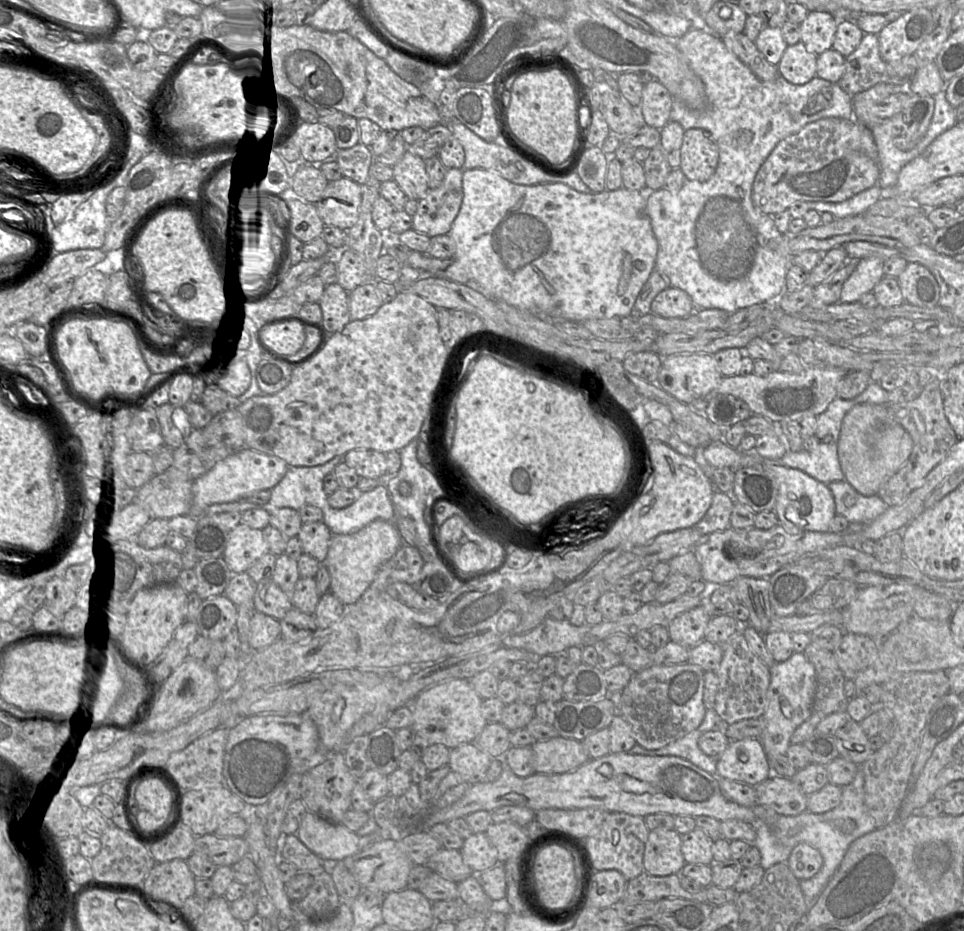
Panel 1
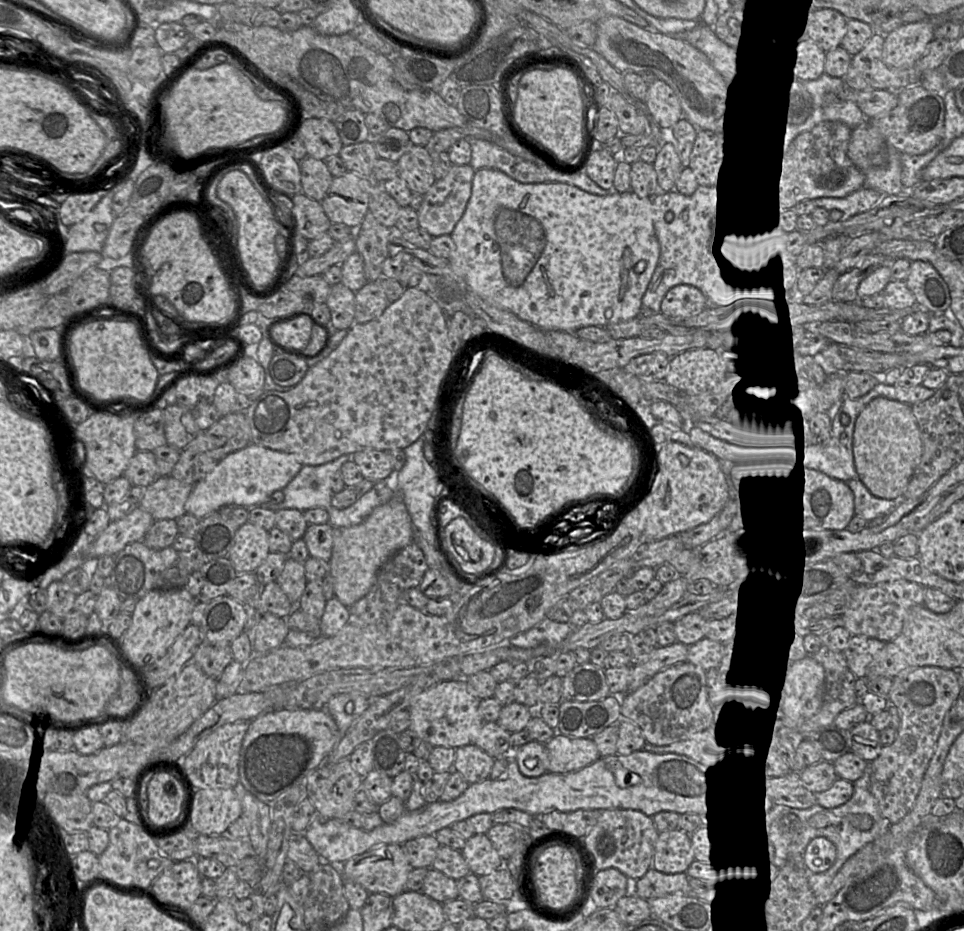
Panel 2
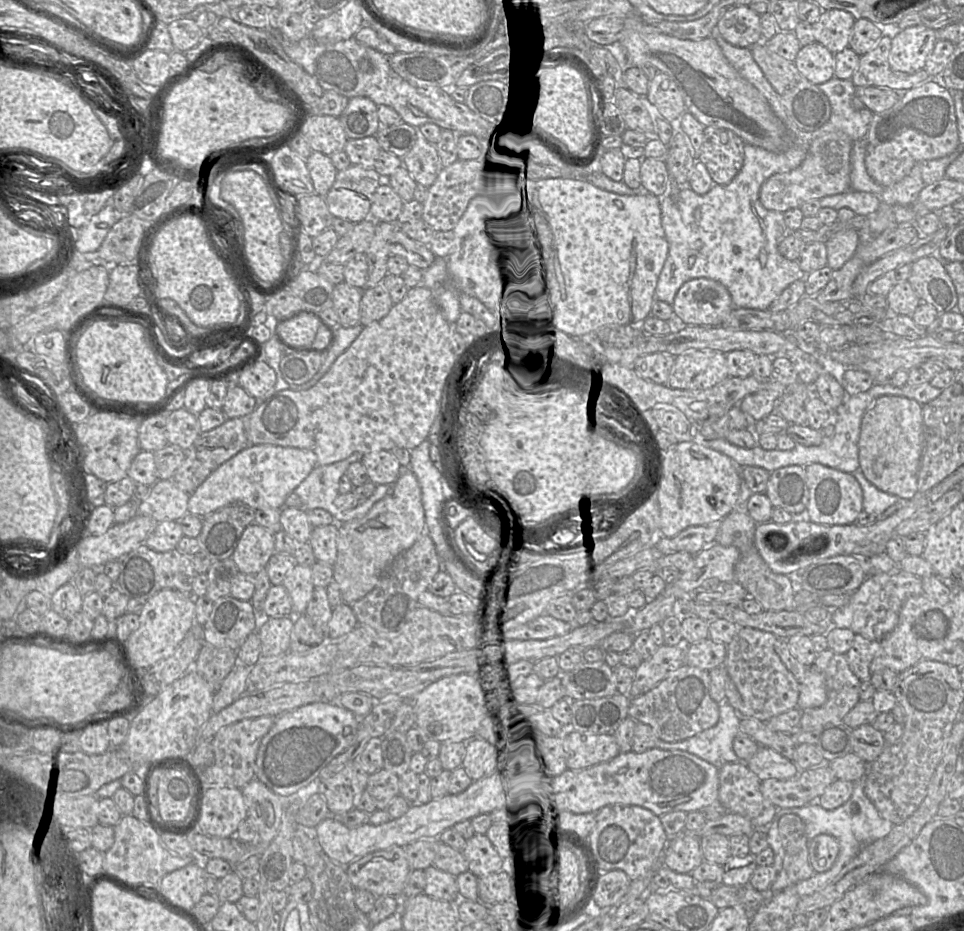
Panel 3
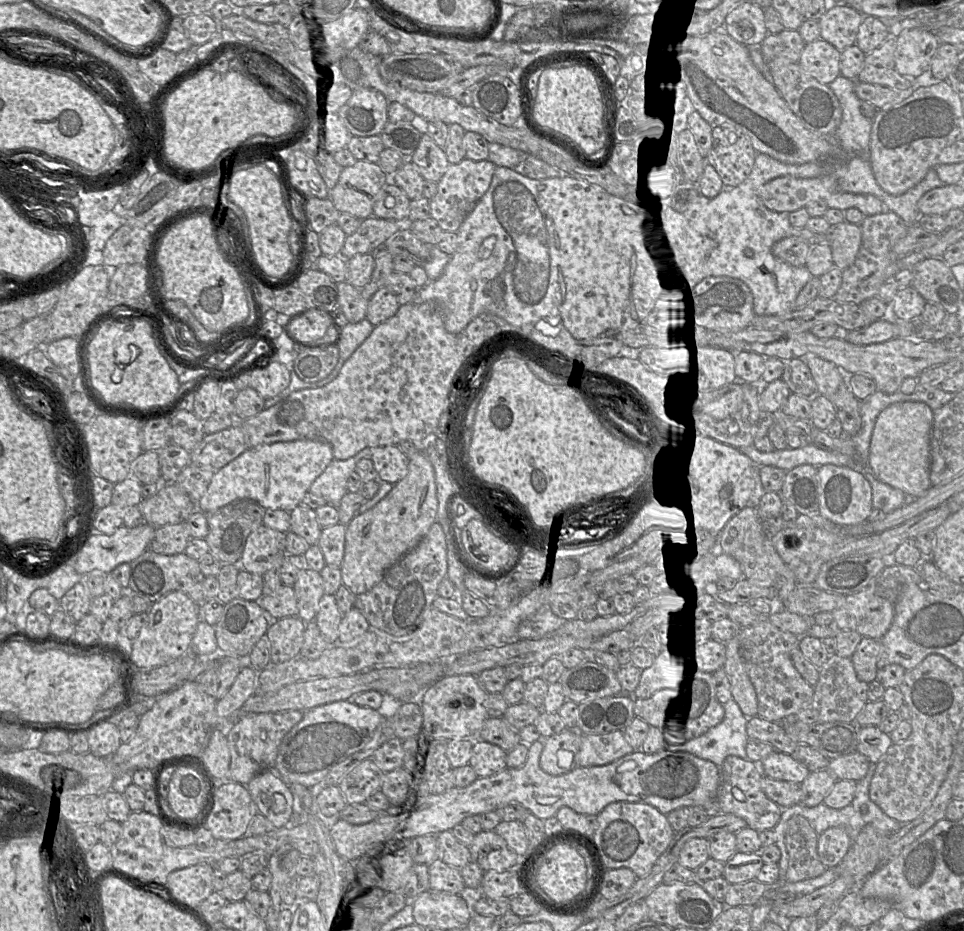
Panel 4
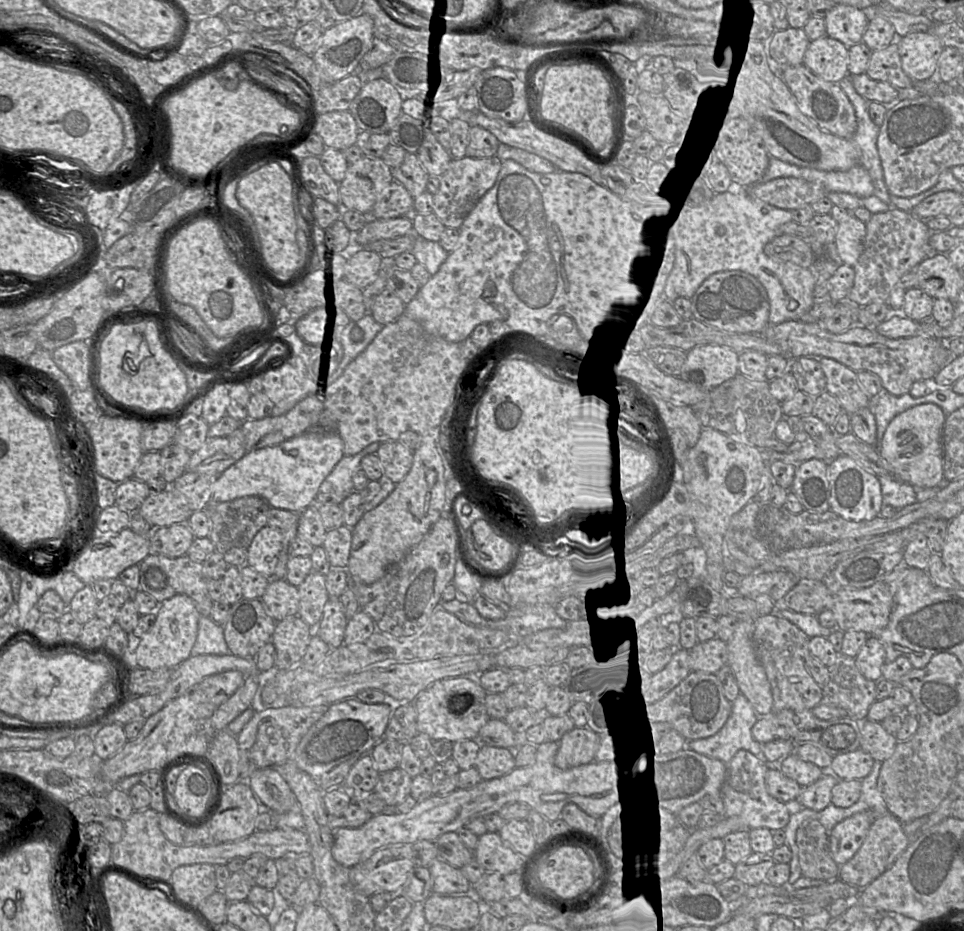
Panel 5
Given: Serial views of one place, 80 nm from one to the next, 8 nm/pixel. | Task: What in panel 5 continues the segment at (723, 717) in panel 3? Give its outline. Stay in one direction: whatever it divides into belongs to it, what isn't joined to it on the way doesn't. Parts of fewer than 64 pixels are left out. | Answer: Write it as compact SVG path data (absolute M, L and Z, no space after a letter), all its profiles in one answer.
M741 693L731 702L731 714L713 736L688 741L686 747L710 758L728 763L739 750L762 757L762 744L751 733L759 715Z

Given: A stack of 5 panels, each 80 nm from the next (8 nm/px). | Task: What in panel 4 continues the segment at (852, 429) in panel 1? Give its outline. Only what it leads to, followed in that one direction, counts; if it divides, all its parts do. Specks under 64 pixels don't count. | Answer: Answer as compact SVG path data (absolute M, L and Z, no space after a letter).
M906 401L889 405L878 415L871 435L865 464L879 481L903 491L908 498L918 498L932 486L930 481L930 436L934 410L922 402Z

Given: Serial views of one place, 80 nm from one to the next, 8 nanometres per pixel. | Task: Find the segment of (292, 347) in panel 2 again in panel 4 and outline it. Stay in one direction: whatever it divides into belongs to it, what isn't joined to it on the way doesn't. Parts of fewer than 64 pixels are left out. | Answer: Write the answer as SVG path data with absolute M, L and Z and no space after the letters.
M311 308L295 318L289 318L285 331L292 339L310 342L321 339L331 325L337 326L328 312Z

